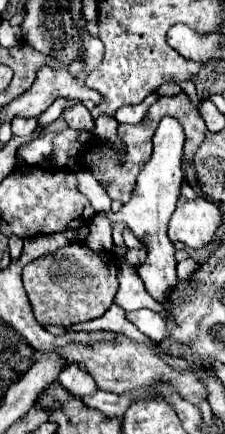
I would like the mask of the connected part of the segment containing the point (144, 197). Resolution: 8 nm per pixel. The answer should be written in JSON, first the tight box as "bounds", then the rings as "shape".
{"bounds":[107,117,184,303],"shape":[[[164,117],[154,133],[152,159],[144,165],[144,169],[138,175],[132,199],[118,213],[107,212],[111,223],[126,223],[134,233],[134,237],[138,237],[146,245],[148,257],[137,267],[137,272],[146,291],[158,303],[168,303],[168,293],[178,283],[176,259],[174,259],[176,249],[174,243],[168,239],[168,221],[176,209],[176,201],[180,197],[180,187],[182,187],[182,147],[184,147],[184,129],[180,129],[180,123],[176,119]]]}

